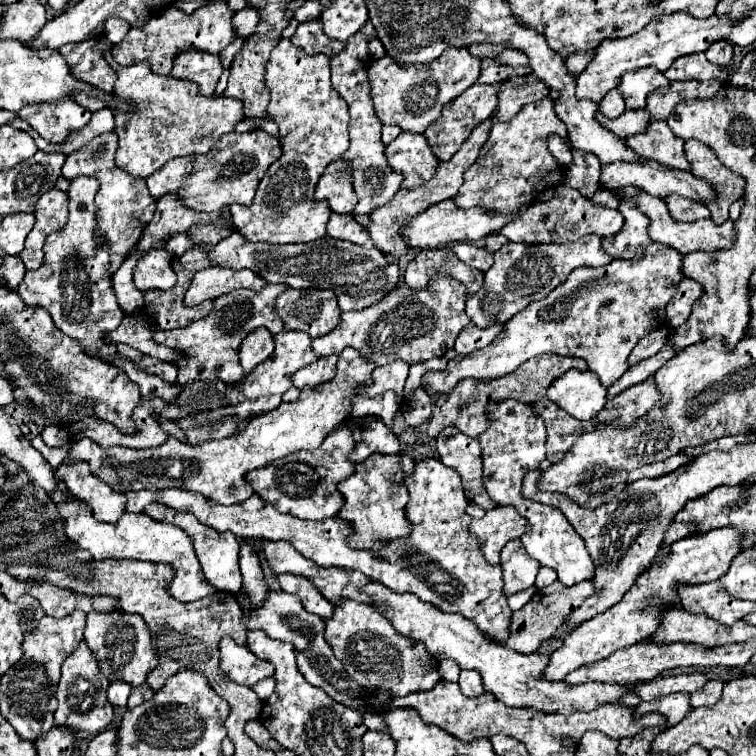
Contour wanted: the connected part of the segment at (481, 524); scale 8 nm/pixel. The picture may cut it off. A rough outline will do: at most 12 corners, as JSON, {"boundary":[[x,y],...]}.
{"boundary":[[513,507],[471,521],[491,565],[507,541],[529,529]]}

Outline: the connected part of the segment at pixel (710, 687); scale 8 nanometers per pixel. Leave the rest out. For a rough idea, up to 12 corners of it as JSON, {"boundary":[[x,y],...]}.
{"boundary":[[709,681],[691,695],[691,707],[715,705],[721,699],[721,681]]}

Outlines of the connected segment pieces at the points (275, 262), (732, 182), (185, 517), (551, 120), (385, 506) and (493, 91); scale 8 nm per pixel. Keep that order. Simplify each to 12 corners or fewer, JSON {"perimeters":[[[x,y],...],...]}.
{"perimeters":[[[251,243],[207,251],[267,283],[333,289],[341,311],[395,289],[399,267],[373,243]],[[687,139],[691,173],[715,189],[705,201],[711,221],[729,219],[745,181],[731,173],[701,141]],[[159,503],[145,513],[179,525],[193,541],[205,579],[239,593],[239,541],[207,529],[193,513]],[[551,97],[495,123],[453,197],[515,213],[553,185]],[[373,453],[337,489],[349,545],[411,533],[403,477],[413,461]],[[475,83],[443,107],[425,139],[449,161],[497,109],[499,85]]]}

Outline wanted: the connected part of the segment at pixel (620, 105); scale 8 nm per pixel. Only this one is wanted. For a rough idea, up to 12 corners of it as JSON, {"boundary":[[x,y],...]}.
{"boundary":[[619,89],[603,97],[599,109],[607,117],[619,117],[625,101]]}

